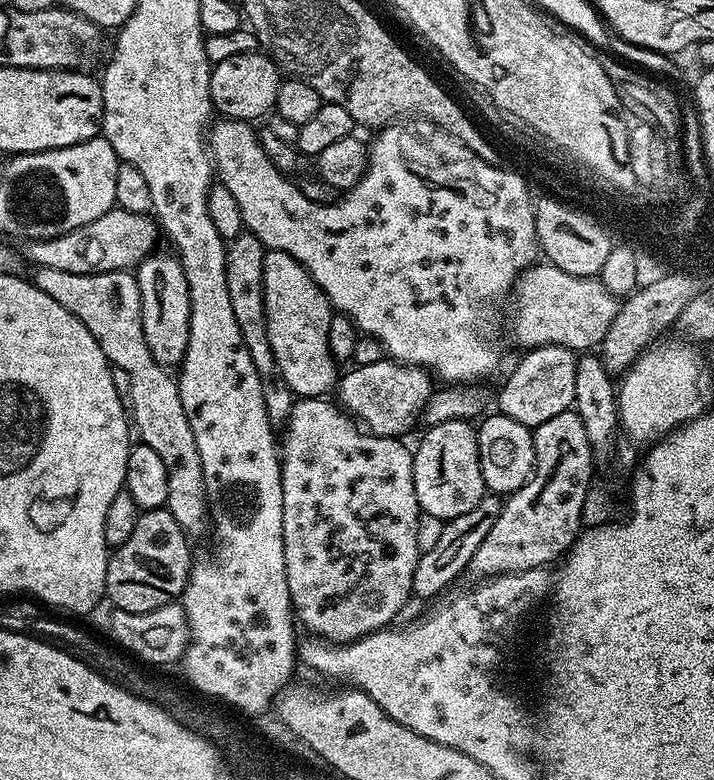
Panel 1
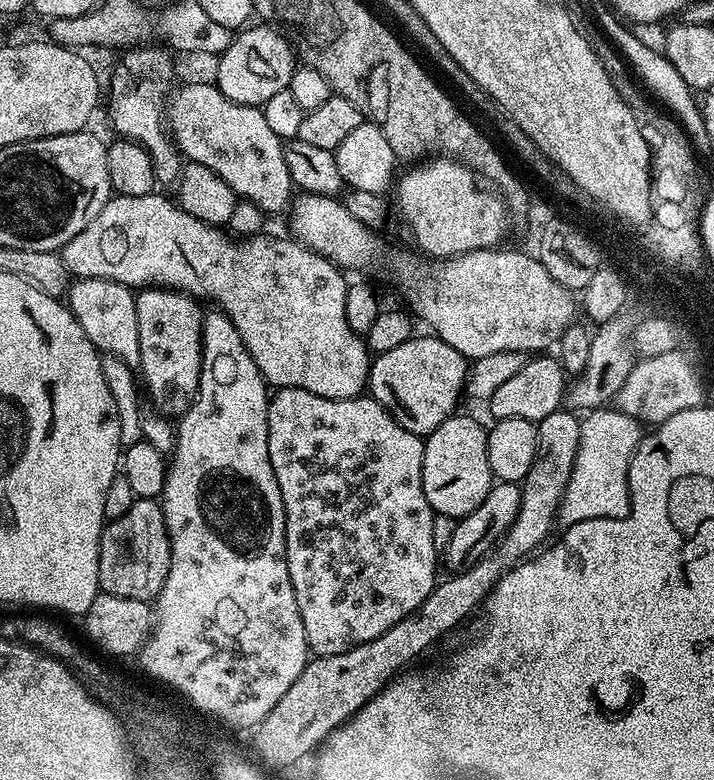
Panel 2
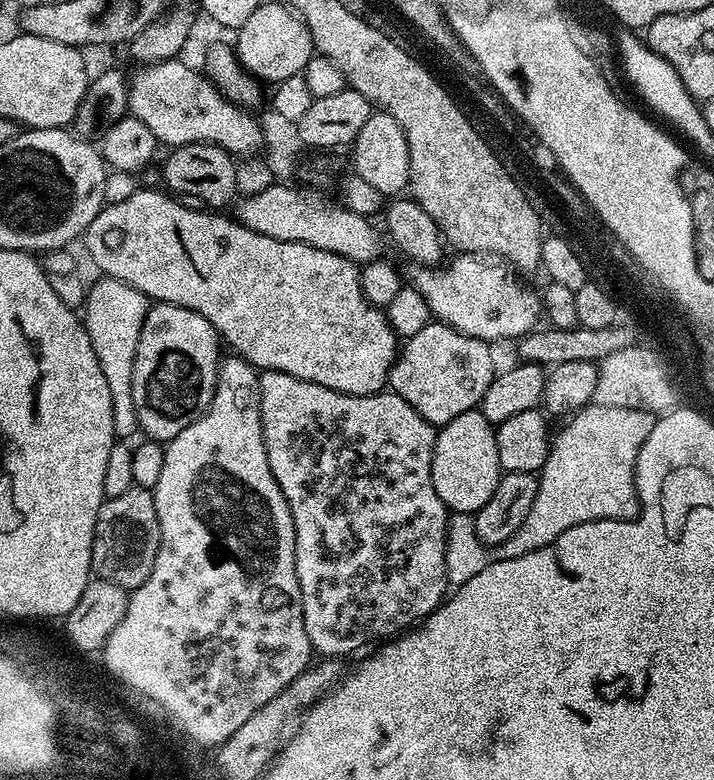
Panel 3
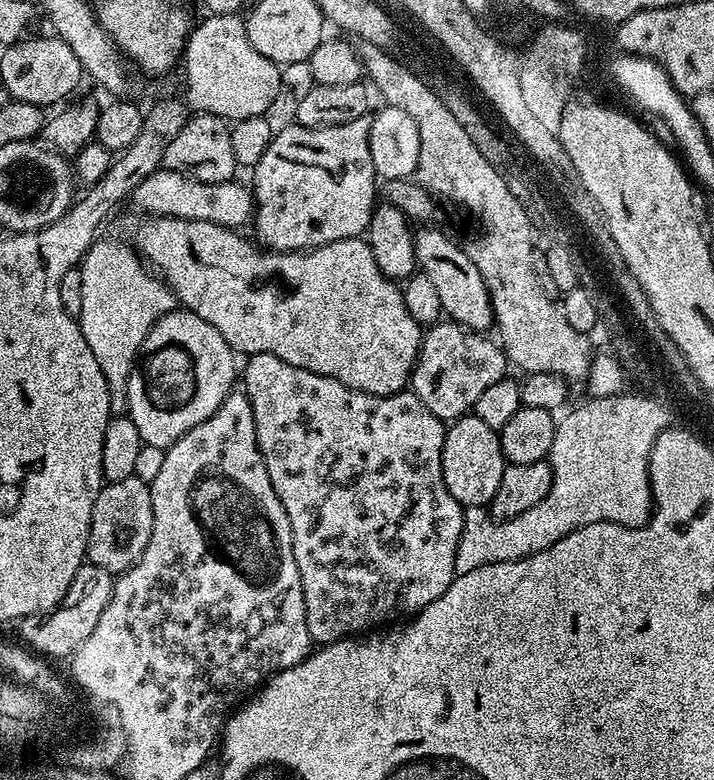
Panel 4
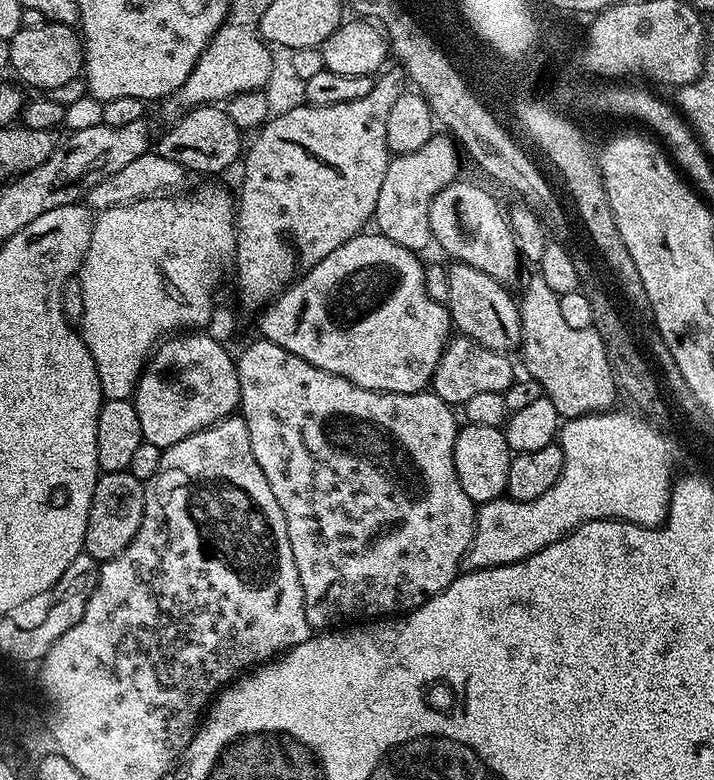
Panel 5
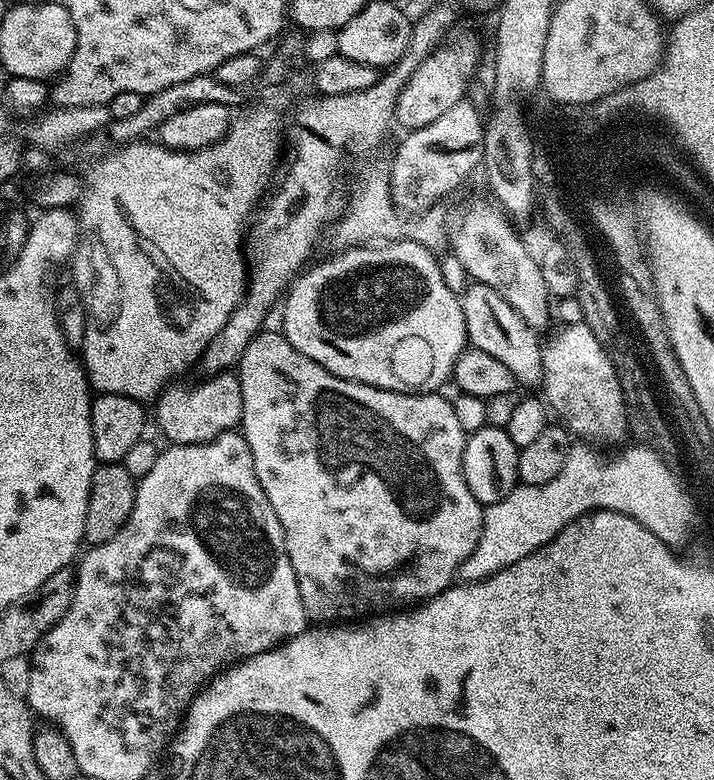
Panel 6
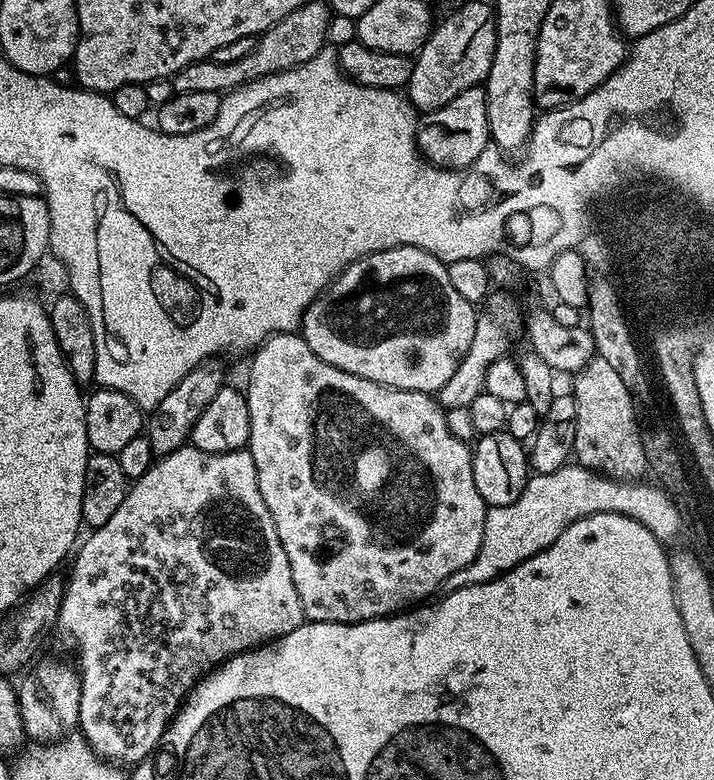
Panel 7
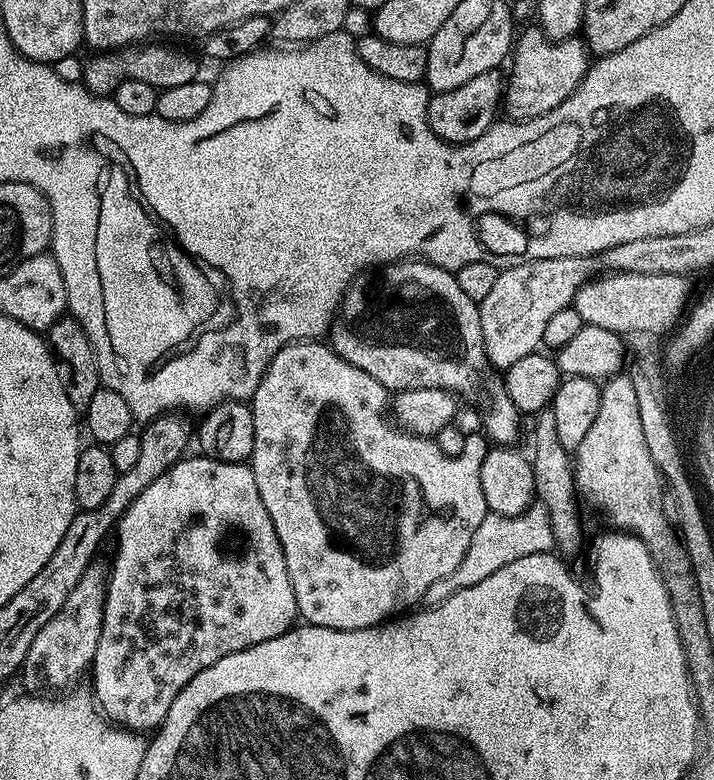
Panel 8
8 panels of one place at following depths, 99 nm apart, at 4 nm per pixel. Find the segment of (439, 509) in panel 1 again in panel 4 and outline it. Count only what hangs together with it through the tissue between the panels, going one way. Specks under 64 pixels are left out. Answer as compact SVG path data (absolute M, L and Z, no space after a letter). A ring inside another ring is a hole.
M469 414L447 425L442 446L442 478L446 482L446 490L450 490L450 494L454 494L456 501L465 508L483 508L491 505L494 490L498 490L498 482L502 482L502 470L505 463L499 431L486 426L482 418Z

